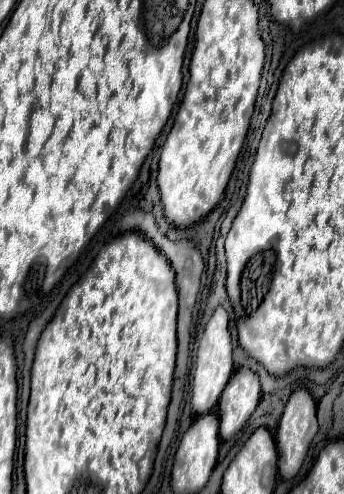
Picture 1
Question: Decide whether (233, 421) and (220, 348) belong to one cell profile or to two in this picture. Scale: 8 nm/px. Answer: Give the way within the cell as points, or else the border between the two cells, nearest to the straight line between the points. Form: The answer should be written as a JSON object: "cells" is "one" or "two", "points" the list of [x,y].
{"cells":"two","points":[[216,410],[220,396],[223,394],[224,388],[227,386],[228,380],[230,380],[230,378],[232,377],[232,374],[235,372],[237,366]]}

